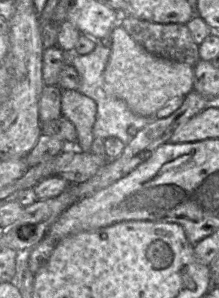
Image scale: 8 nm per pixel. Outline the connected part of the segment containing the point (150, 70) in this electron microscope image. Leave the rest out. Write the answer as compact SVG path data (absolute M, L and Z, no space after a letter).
M119 24L113 27L109 37L111 53L104 71L104 79L109 91L124 101L135 115L154 117L169 100L185 97L193 90L192 66L149 53Z

